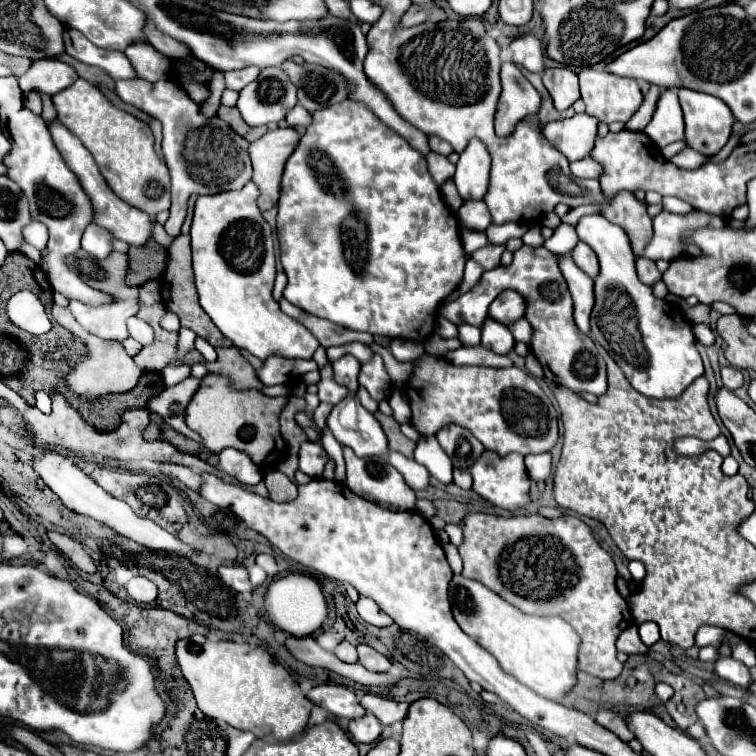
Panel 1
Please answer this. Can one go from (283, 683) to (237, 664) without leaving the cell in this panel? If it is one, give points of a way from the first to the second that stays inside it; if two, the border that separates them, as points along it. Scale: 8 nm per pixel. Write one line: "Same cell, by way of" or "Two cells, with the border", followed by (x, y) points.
Same cell, by way of (257, 673)

